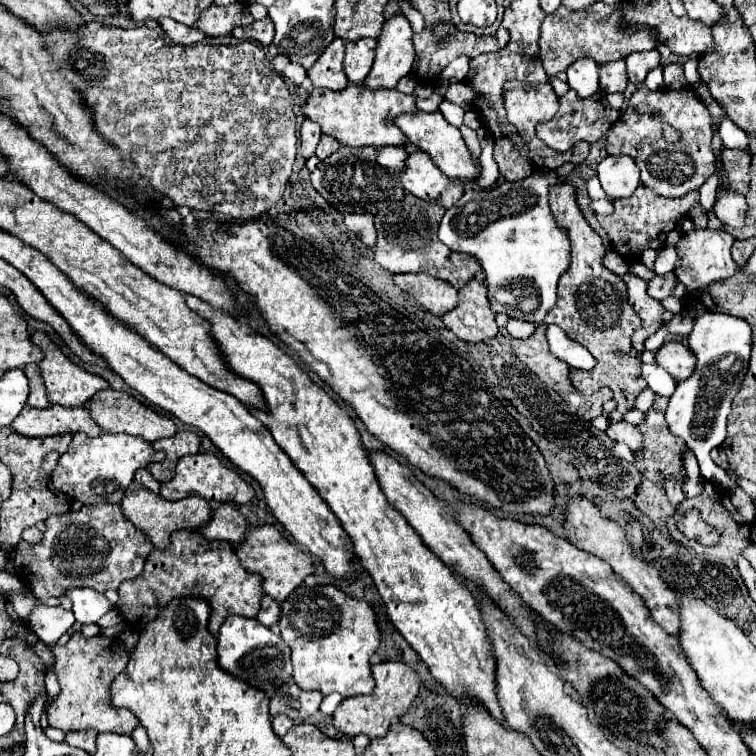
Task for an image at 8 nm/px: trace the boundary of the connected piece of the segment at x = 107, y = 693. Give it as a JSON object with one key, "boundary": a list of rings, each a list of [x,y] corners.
{"boundary":[[[73,633],[69,643],[55,645],[55,675],[61,681],[61,693],[53,699],[47,709],[47,721],[51,727],[61,731],[79,731],[79,729],[95,729],[99,733],[131,733],[139,721],[129,709],[115,709],[111,705],[111,681],[125,669],[129,655],[123,651],[117,639],[97,635],[83,637],[81,633]]]}

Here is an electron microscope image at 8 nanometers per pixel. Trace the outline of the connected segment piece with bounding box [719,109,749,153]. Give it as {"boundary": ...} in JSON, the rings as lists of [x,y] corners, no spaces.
{"boundary":[[[723,109],[725,117],[723,117],[719,127],[719,135],[724,147],[730,149],[741,149],[749,153],[749,140],[746,132],[737,127],[727,116]]]}

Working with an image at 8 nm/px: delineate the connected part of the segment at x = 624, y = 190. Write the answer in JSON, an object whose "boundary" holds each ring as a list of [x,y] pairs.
{"boundary":[[[607,155],[597,165],[597,177],[603,191],[613,199],[629,197],[639,187],[639,167],[627,155]]]}

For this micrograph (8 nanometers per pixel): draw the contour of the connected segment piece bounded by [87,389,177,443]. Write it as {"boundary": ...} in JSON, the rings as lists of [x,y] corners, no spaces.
{"boundary":[[[115,389],[99,391],[87,401],[87,409],[89,409],[93,421],[105,433],[127,433],[127,435],[133,435],[133,437],[147,439],[149,443],[153,443],[155,439],[161,439],[161,437],[173,437],[177,433],[177,427],[175,427],[173,419],[155,413],[151,407],[147,407],[145,403],[127,395],[125,391],[115,391]]]}

